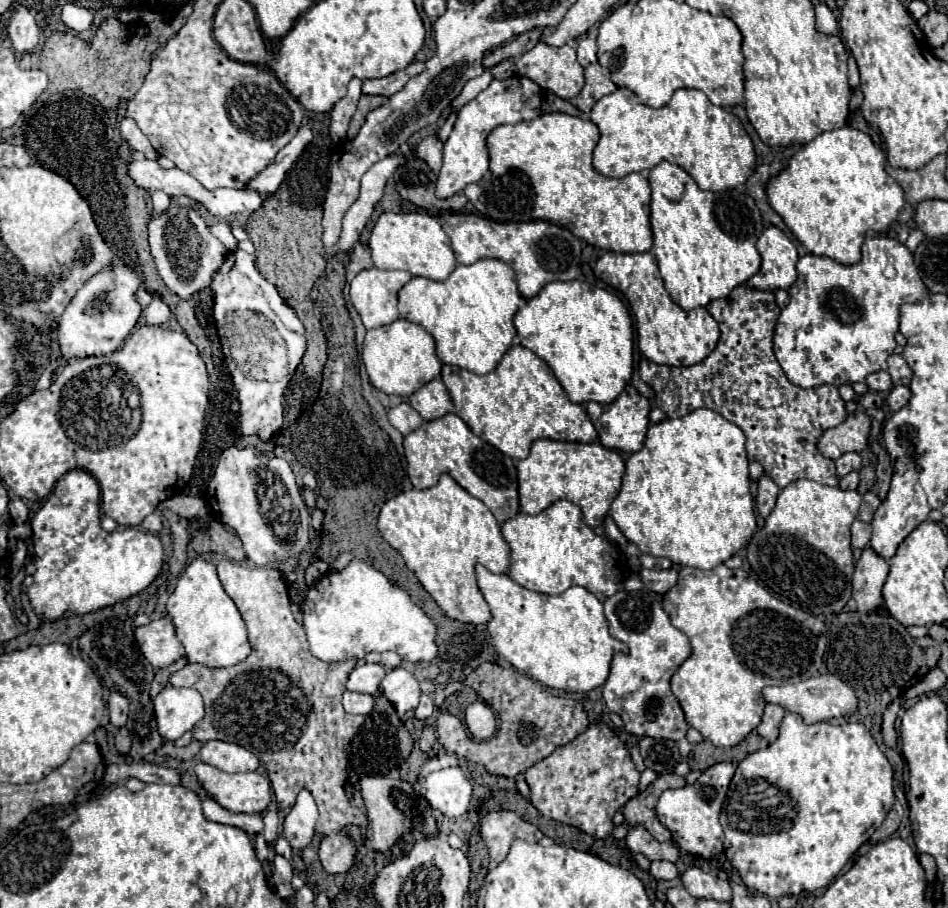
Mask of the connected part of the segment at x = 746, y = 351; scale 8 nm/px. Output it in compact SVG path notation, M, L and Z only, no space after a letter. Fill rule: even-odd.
M737 286L727 298L713 300L707 304L707 312L719 322L721 338L717 348L699 364L687 368L675 368L665 364L655 364L649 360L641 360L639 374L645 384L655 390L655 406L663 410L669 418L679 418L695 408L709 408L719 412L725 420L739 426L747 438L747 456L749 460L757 460L763 464L765 474L775 480L779 488L795 480L813 480L827 486L837 486L839 480L835 476L835 462L821 456L817 450L817 442L827 428L839 426L847 418L845 402L839 396L839 390L831 384L817 386L811 390L799 388L791 384L785 372L779 368L779 362L773 354L773 330L779 318L781 308L775 302L773 292L761 292L751 286Z

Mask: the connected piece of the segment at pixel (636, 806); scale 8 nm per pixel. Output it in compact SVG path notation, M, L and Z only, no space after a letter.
M677 774L659 776L653 784L649 784L649 788L645 792L639 792L635 798L631 798L623 806L623 814L625 814L627 824L629 826L645 826L655 840L671 842L673 836L659 822L659 818L655 814L655 804L659 800L661 792L665 792L667 788L683 788L683 786L685 786L685 778L681 778Z

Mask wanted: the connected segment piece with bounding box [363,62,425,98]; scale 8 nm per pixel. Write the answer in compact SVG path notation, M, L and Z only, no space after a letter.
M413 62L405 70L399 70L391 76L379 78L379 80L365 80L363 82L363 94L377 94L377 96L387 96L391 98L395 92L399 92L413 76L421 74L425 70L423 62Z

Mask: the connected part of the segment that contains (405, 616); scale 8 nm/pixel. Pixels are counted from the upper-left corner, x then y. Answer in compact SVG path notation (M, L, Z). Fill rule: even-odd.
M353 558L343 570L323 574L307 592L303 602L303 624L309 650L315 658L333 664L349 658L363 660L369 652L393 650L405 662L433 662L437 658L437 628L429 616L409 598L409 594L391 584L371 564Z

